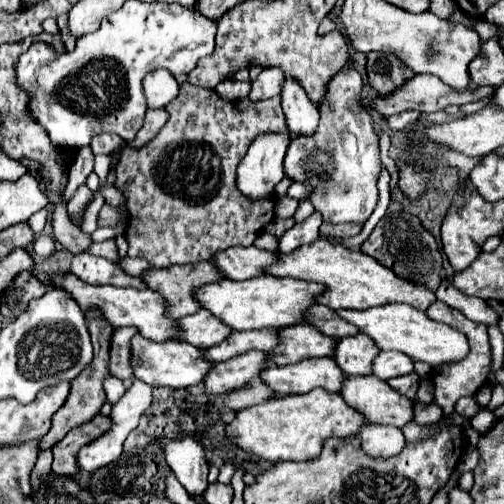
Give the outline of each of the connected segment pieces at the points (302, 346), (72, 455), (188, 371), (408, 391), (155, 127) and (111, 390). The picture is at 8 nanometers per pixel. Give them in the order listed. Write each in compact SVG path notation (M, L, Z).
M307 322L289 326L289 330L279 330L279 334L283 334L283 342L269 352L269 360L275 362L277 366L335 354L337 340L325 336L323 332L319 332L315 326L309 326Z
M97 414L89 422L71 428L67 432L67 436L63 440L59 440L57 446L53 448L53 470L57 474L71 474L71 476L79 474L81 470L77 464L77 452L85 444L107 434L109 430L111 430L111 419L103 414Z
M135 336L131 340L133 344L133 370L137 380L151 384L151 386L171 386L171 388L189 388L203 382L207 376L207 370L215 366L211 360L203 356L203 348L193 346L189 342L151 342L143 336Z
M411 372L411 374L399 376L395 380L389 380L389 386L395 388L399 394L403 394L403 396L413 400L415 394L417 394L417 388L419 388L419 380L421 380L421 376L417 372Z
M149 108L147 114L145 114L145 122L143 122L141 130L139 130L137 136L129 142L129 146L131 146L131 148L141 148L141 146L145 146L151 138L157 136L157 132L163 128L163 124L167 122L167 118L169 118L169 114L167 114L165 108L157 108L157 110Z
M107 378L105 380L105 392L107 392L107 400L111 404L115 404L123 394L125 394L125 388L123 388L123 382L119 378Z

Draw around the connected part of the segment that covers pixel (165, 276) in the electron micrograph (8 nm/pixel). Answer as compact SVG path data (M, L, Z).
M215 262L153 268L143 276L149 288L157 290L169 302L169 316L173 318L183 318L187 314L199 312L201 304L195 298L195 290L223 278L225 276L219 274Z

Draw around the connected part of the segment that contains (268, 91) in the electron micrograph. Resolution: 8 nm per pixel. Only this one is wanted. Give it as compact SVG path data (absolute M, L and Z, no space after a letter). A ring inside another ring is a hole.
M265 68L255 82L251 82L251 92L249 98L253 102L267 100L279 94L279 84L283 82L283 70L279 68Z

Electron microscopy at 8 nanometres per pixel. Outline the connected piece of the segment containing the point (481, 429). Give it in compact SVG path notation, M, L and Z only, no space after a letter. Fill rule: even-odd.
M484 409L470 419L470 425L480 434L485 434L493 427L496 421L494 413Z

